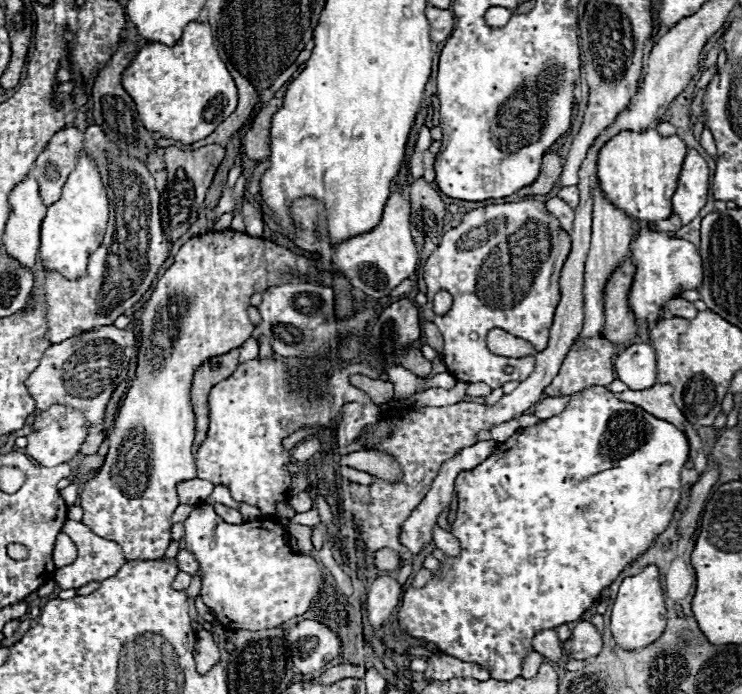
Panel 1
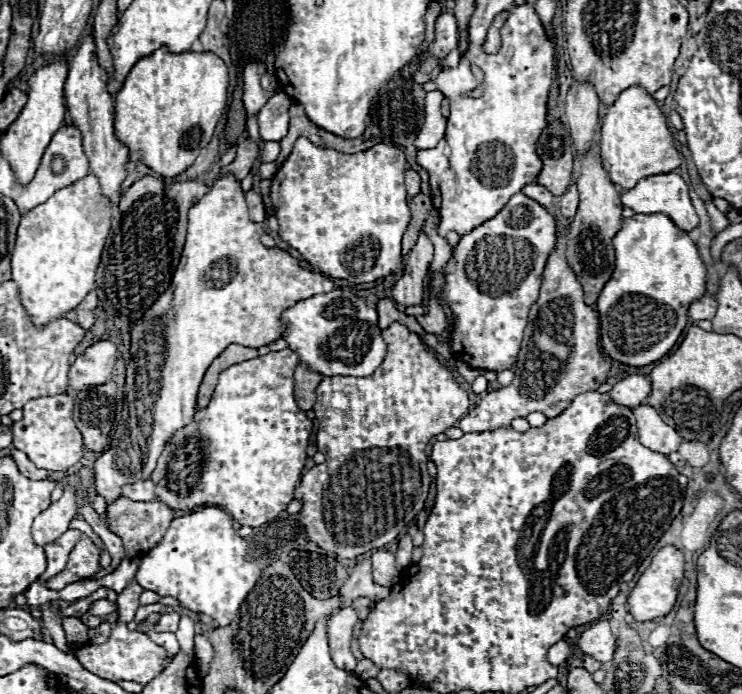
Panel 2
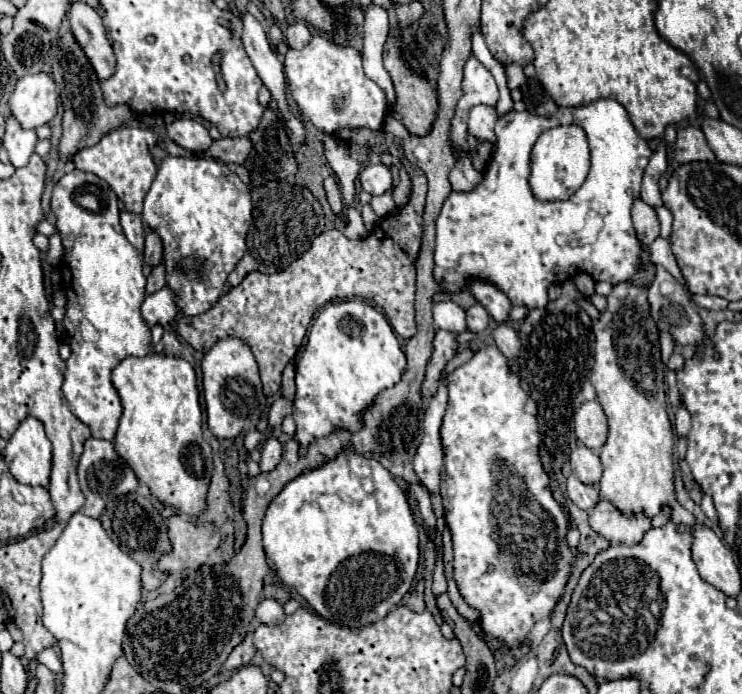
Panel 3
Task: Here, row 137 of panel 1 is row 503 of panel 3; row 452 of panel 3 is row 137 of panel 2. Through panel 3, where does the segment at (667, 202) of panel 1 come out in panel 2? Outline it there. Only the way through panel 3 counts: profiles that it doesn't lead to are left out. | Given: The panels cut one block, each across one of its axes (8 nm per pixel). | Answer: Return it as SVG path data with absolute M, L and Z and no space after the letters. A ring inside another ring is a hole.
M632 86L624 90L618 100L608 108L606 116L600 118L600 124L602 164L610 180L620 190L632 190L642 178L672 172L680 166L678 150L674 146L674 138L666 124L666 118L658 108L656 100L648 96L644 88Z

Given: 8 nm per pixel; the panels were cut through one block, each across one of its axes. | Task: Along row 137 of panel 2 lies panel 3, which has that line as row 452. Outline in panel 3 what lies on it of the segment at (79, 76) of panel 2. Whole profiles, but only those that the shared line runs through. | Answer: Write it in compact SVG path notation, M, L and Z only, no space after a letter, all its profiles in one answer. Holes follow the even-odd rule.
M88 438L84 442L84 452L82 452L80 462L78 462L78 480L80 480L80 488L84 492L84 498L86 498L86 504L80 512L84 512L86 516L92 516L92 518L100 518L100 514L104 512L104 506L108 504L108 500L112 496L134 492L138 488L136 474L116 454L112 442L98 440L98 438Z

